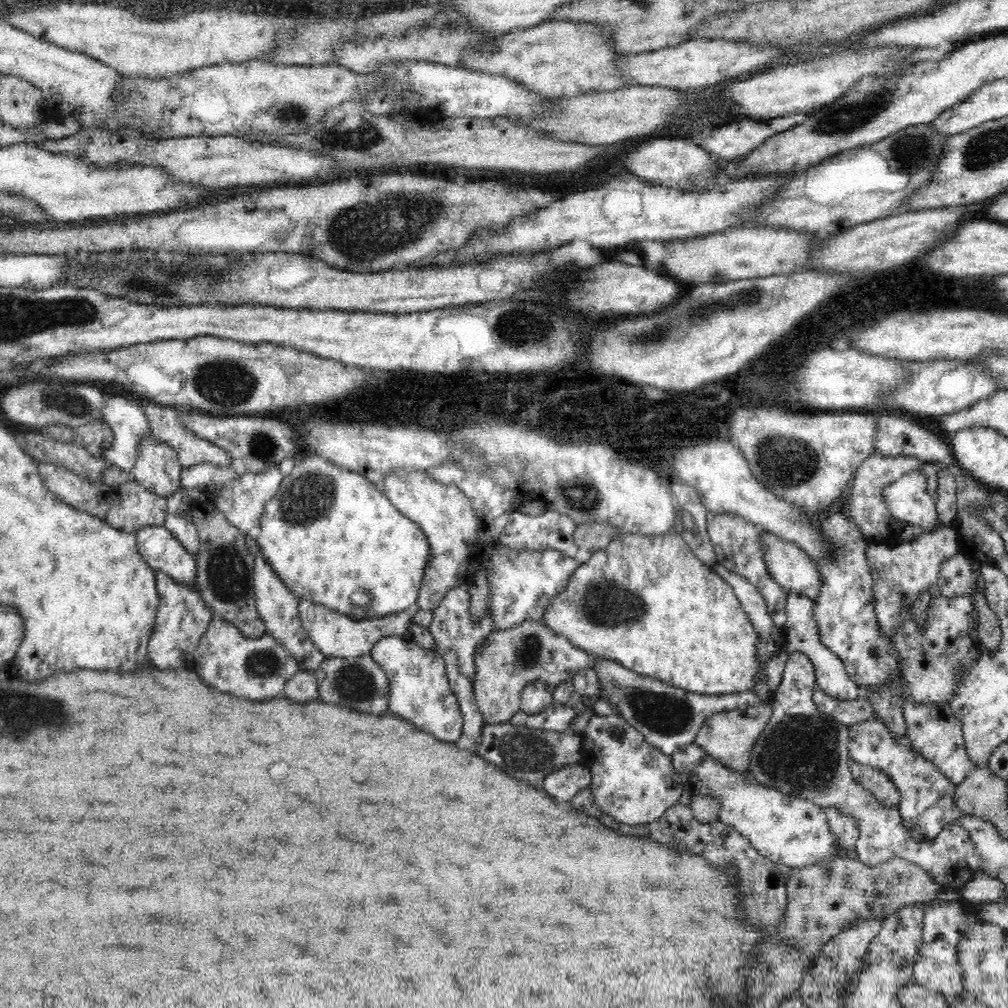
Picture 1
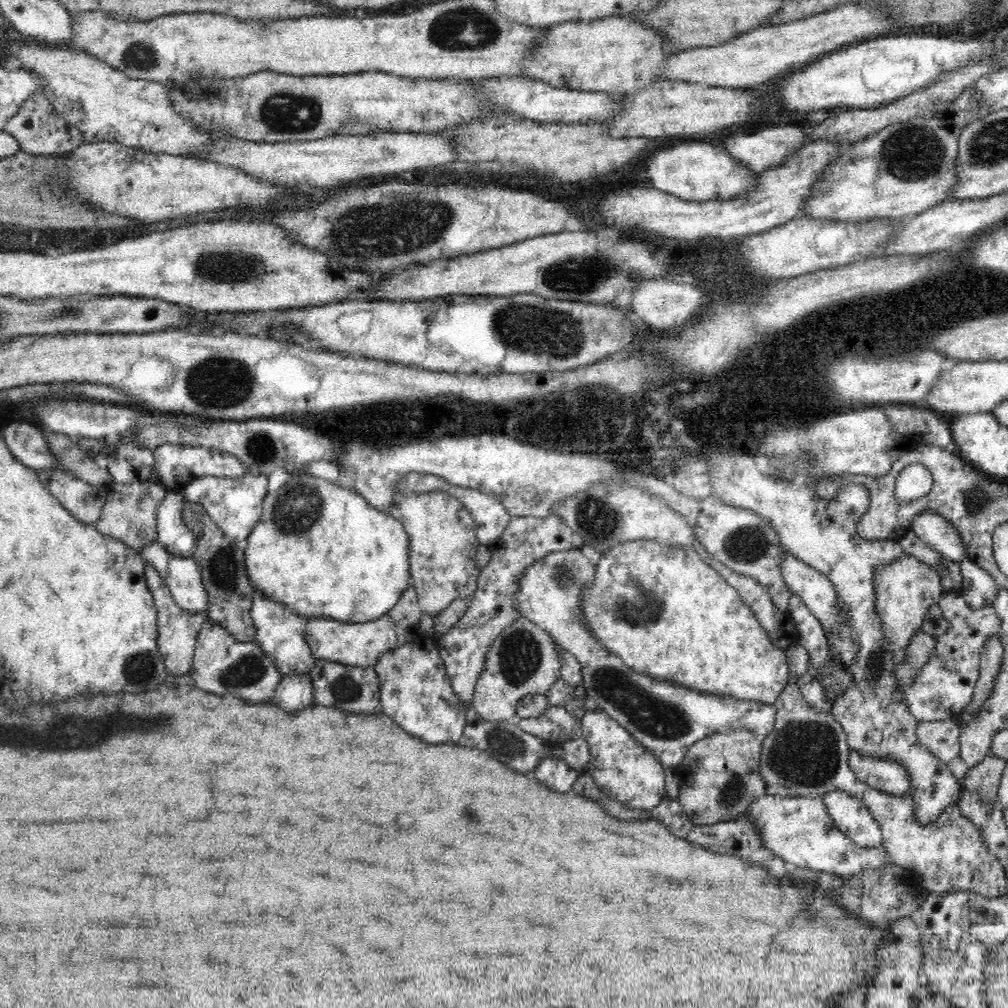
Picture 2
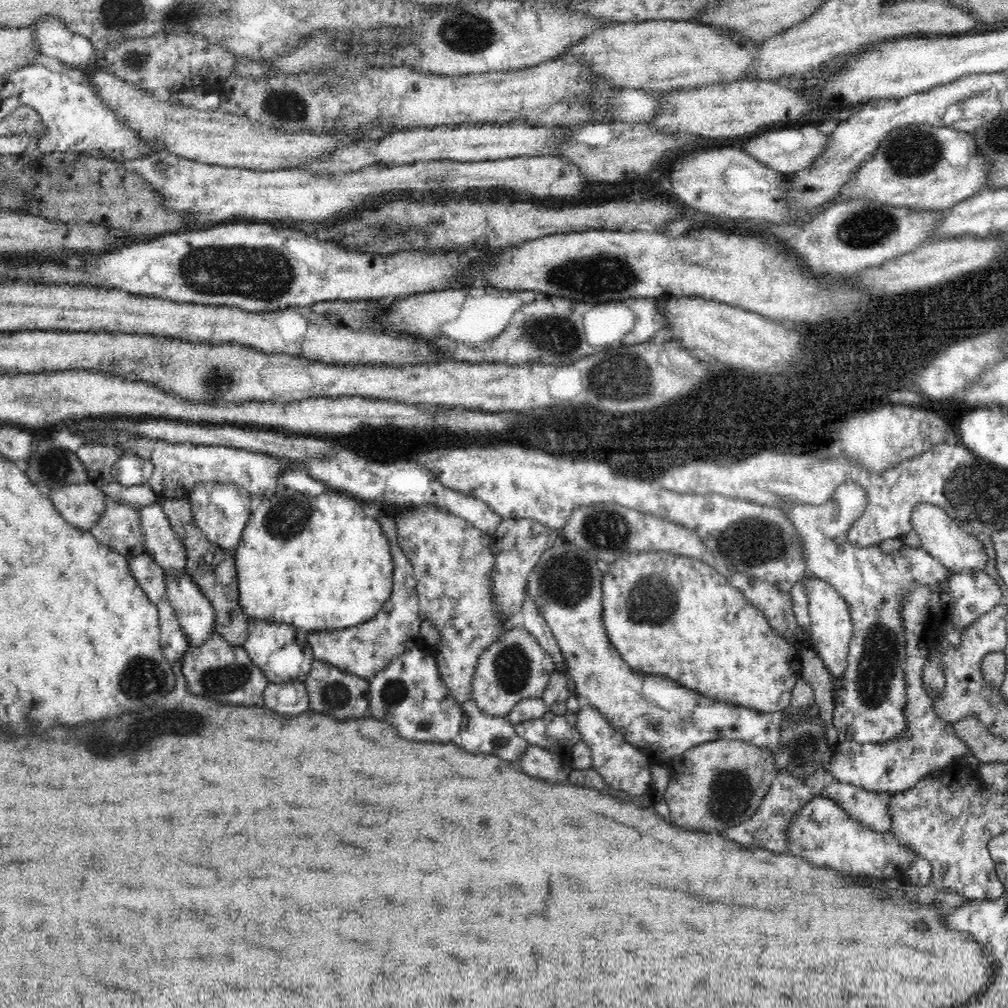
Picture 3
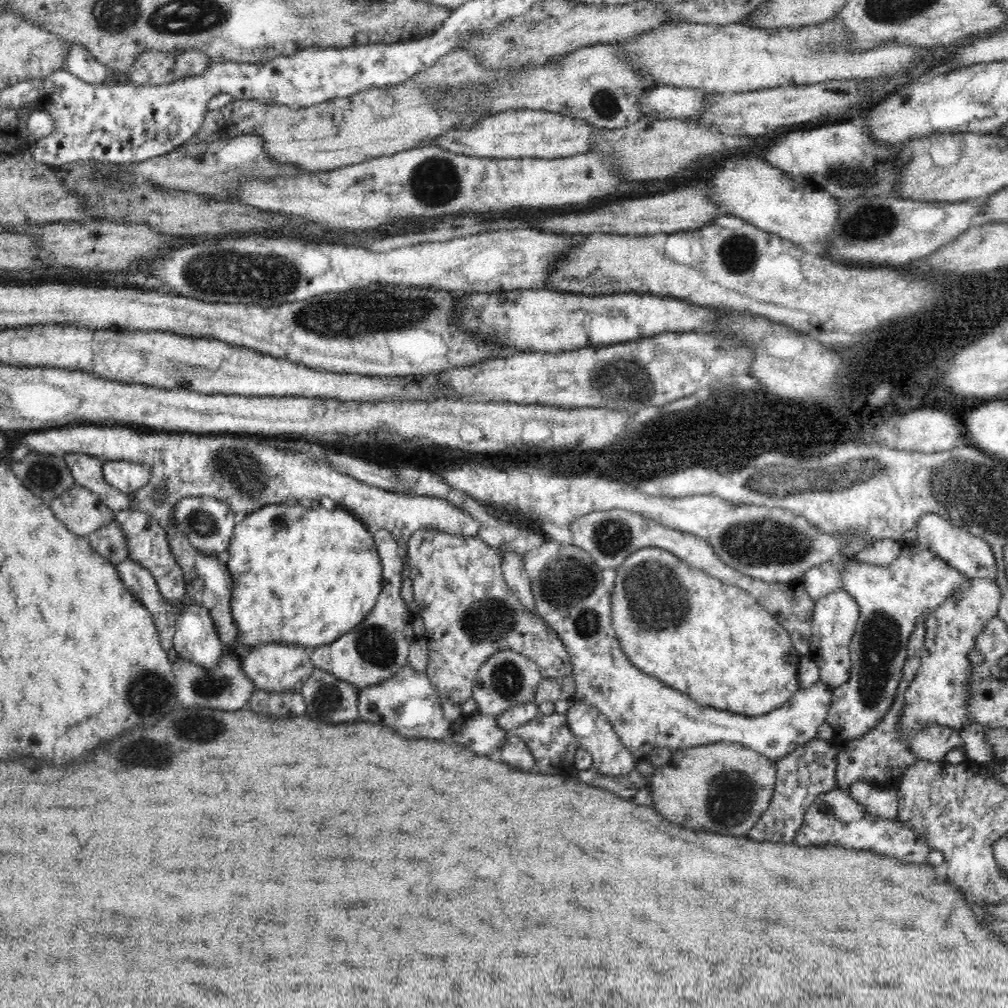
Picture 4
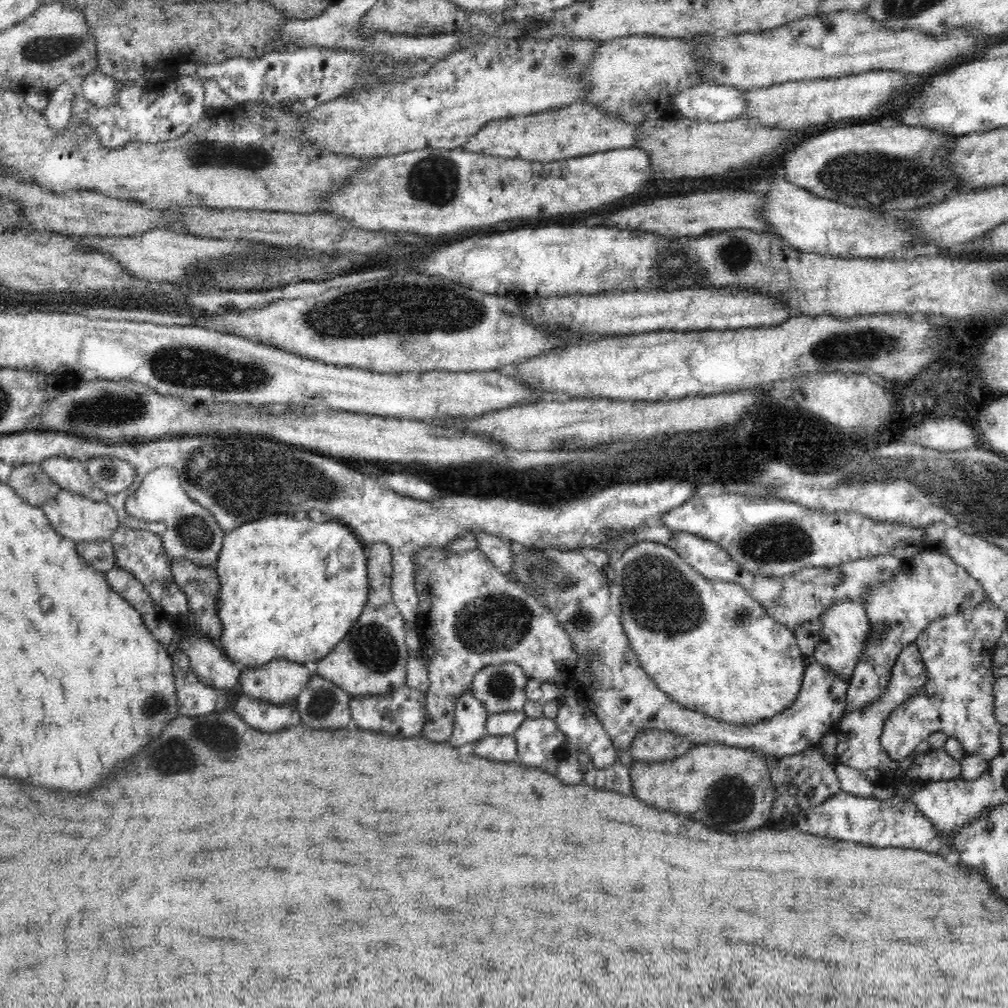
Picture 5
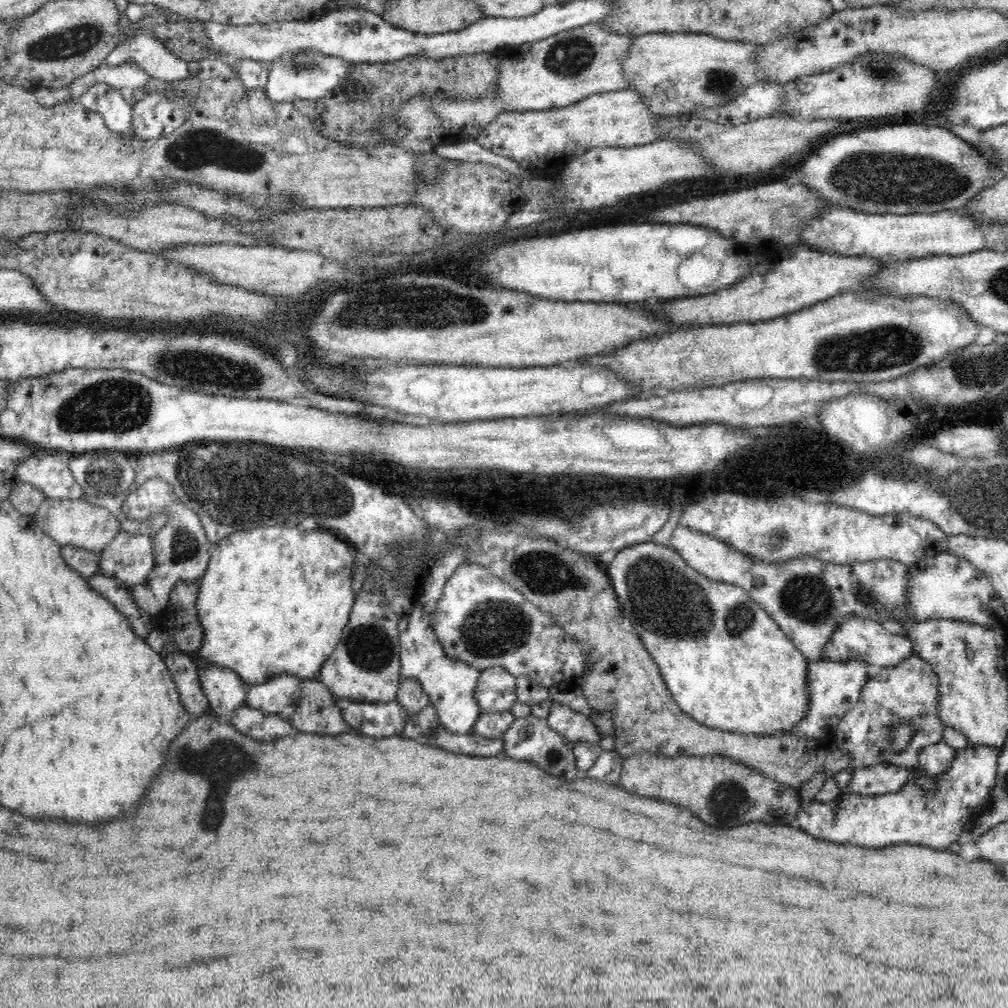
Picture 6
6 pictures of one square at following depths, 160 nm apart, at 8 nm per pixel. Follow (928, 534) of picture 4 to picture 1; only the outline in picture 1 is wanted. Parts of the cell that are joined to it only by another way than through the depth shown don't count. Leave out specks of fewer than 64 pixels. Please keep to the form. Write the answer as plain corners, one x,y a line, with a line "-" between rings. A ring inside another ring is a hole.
917,469
900,476
883,490
885,504
896,524
904,522
922,527
924,534
936,532
943,526
926,485
924,471

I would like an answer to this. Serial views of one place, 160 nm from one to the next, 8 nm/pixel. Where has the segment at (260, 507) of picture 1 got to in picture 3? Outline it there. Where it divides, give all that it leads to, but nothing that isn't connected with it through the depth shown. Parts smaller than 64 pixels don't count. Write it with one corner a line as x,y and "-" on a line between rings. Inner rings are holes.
206,483
196,487
189,494
190,507
194,515
194,525
206,535
212,545
233,552
246,528
246,520
250,518
250,500
252,497
244,491
238,491
230,484

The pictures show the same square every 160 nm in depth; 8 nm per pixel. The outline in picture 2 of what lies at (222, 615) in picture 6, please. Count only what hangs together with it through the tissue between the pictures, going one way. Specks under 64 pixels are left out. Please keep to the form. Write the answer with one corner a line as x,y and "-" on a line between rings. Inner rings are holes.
311,475
289,477
275,493
267,494
260,520
246,542
244,565
252,590
284,603
306,622
313,618
344,623
377,620
400,601
410,581
410,543
402,523
390,512
374,509
360,493

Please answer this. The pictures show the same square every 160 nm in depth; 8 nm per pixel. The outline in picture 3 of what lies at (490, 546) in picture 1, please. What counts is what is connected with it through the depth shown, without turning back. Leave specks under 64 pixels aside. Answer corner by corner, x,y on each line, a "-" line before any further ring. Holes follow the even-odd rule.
561,540
559,543
544,550
528,576
527,594
535,602
541,617
556,637
560,651
567,665
566,674
576,683
575,696
588,698
590,706
594,707
608,722
624,735
628,744
636,747
652,762
673,762
687,750
703,742
718,739
743,740
754,746
775,753
781,741
781,726
797,725
800,722
812,722
818,717
819,708
816,704
792,713
791,709
776,712
756,711
708,698
696,693
696,690
681,686
680,682
670,681
669,678
650,675
640,670
634,670
624,662
621,654
609,641
602,620
602,588
601,582
605,574
598,567
596,555
588,550
582,550
575,544

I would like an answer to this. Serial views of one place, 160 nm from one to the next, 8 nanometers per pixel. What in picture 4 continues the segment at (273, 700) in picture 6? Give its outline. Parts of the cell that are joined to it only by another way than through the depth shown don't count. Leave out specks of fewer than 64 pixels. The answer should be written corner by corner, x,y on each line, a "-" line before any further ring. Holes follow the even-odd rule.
266,644
258,650
241,654
241,667
244,675
254,684
254,690
274,693
291,693
300,691
304,682
310,678
315,669
311,661
312,648
297,648
284,644

